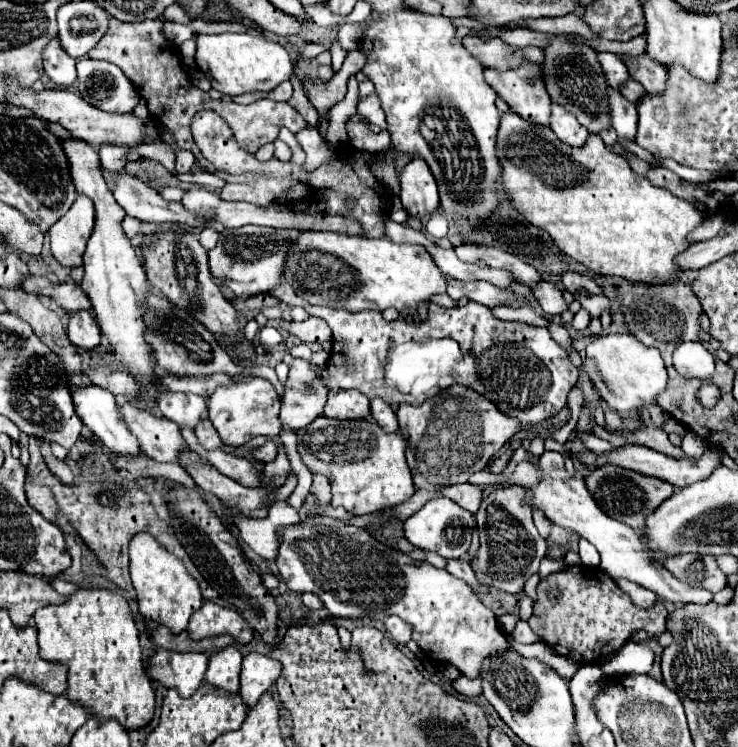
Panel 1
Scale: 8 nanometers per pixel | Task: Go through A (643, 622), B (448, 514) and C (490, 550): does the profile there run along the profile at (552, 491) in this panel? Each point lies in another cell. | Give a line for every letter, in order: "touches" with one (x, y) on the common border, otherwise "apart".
A: touches (606, 573)
B: apart
C: touches (528, 500)

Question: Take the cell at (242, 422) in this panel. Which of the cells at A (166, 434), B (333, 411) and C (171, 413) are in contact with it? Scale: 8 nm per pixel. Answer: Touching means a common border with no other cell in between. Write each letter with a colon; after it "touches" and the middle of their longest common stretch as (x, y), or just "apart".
A: apart
B: apart
C: touches (208, 407)

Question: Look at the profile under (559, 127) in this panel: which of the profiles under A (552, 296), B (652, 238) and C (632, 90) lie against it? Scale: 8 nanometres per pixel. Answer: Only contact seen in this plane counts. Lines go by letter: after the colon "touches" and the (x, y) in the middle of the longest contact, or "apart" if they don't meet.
A: apart
B: touches (565, 142)
C: apart

